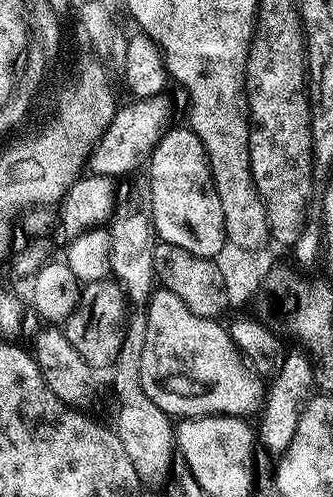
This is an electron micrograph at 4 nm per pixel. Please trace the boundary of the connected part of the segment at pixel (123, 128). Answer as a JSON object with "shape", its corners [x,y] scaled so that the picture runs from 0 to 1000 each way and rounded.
{"shape":[[[426,195],[387,215],[366,213],[333,239],[333,256],[291,282],[279,306],[267,310],[261,340],[270,350],[363,360],[438,330],[447,312],[477,288],[489,262],[511,249],[508,227],[483,219],[483,195]]]}

